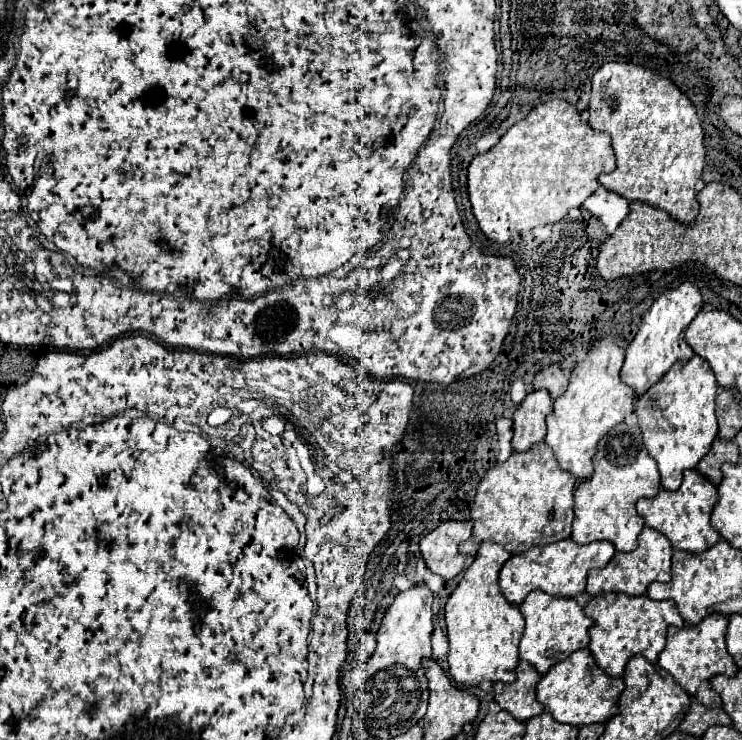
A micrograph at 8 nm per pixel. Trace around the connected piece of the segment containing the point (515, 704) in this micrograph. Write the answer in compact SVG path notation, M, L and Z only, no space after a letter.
M521 660L517 666L517 680L513 684L497 682L493 686L495 702L521 722L539 716L543 712L543 704L539 704L535 698L535 686L539 678L541 678L539 672L529 662Z

